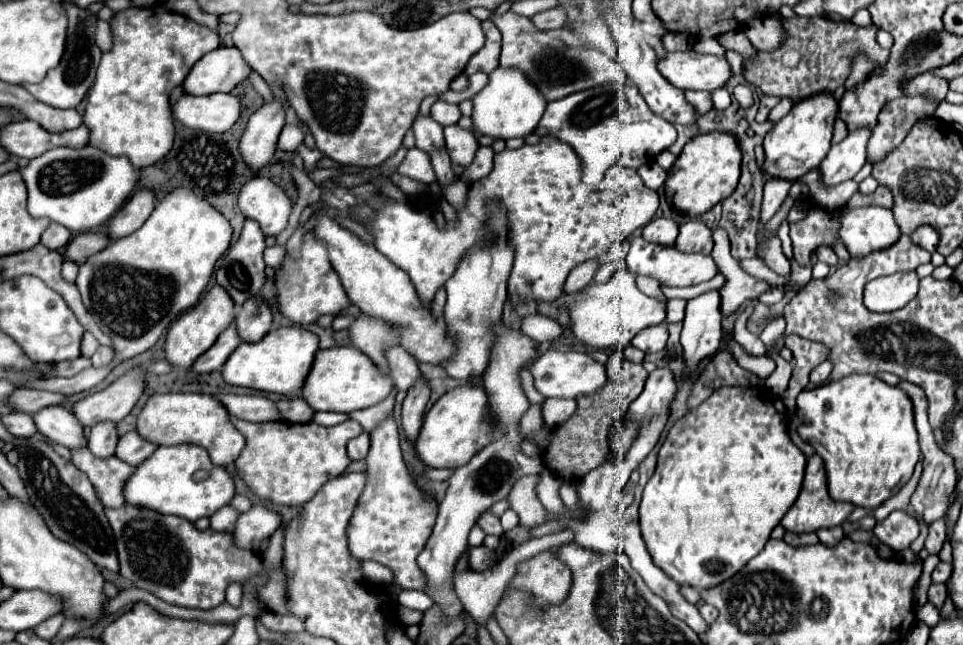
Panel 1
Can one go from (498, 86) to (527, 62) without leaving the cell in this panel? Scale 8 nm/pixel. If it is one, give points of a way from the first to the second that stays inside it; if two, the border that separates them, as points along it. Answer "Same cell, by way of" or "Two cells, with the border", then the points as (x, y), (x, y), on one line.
Two cells, with the border (499, 66), (502, 68), (517, 68), (519, 71), (522, 71), (522, 74), (527, 76), (527, 79), (537, 87), (548, 102)

